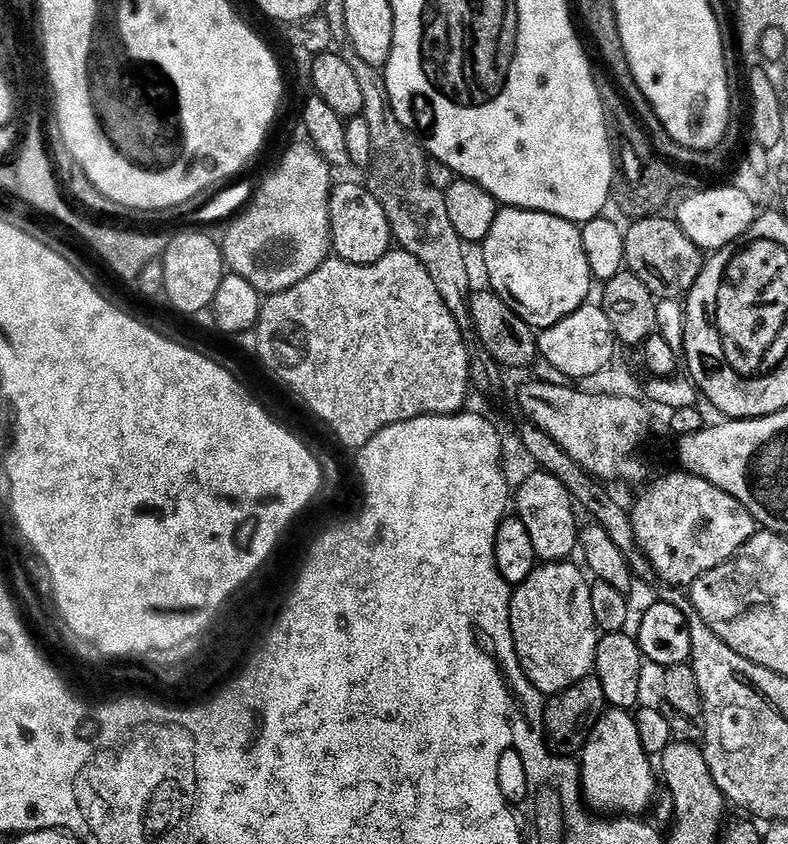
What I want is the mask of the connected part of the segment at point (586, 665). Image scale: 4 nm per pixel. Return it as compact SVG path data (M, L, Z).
M576 562L541 563L533 570L532 576L512 593L512 637L516 643L516 656L528 680L548 698L574 686L574 682L582 682L582 678L593 675L602 635L594 614L593 581L583 567L580 569L572 563Z

